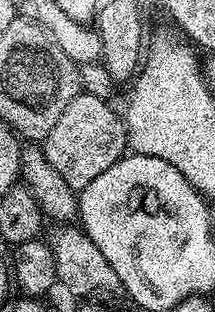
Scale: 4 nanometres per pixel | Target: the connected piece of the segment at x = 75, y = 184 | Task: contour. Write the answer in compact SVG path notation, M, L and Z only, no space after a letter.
M81 93L58 117L54 129L42 140L46 161L58 169L62 181L74 192L83 191L96 177L102 177L106 169L123 159L129 150L127 129L123 118L112 112L112 103L96 96Z

